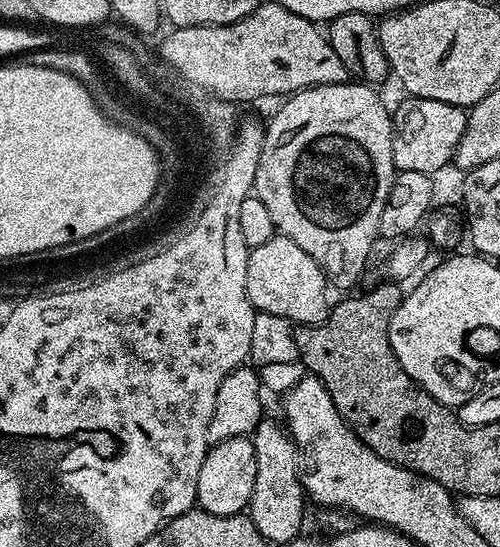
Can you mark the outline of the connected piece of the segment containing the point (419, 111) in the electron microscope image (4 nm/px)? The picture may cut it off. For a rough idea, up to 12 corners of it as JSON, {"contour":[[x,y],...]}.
{"contour":[[403,98],[393,112],[399,172],[450,165],[467,112]]}

